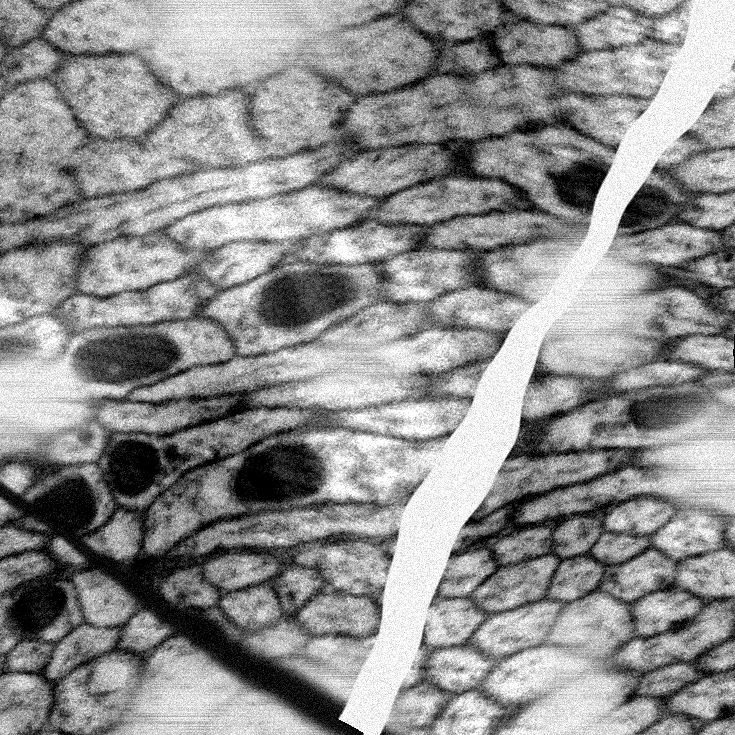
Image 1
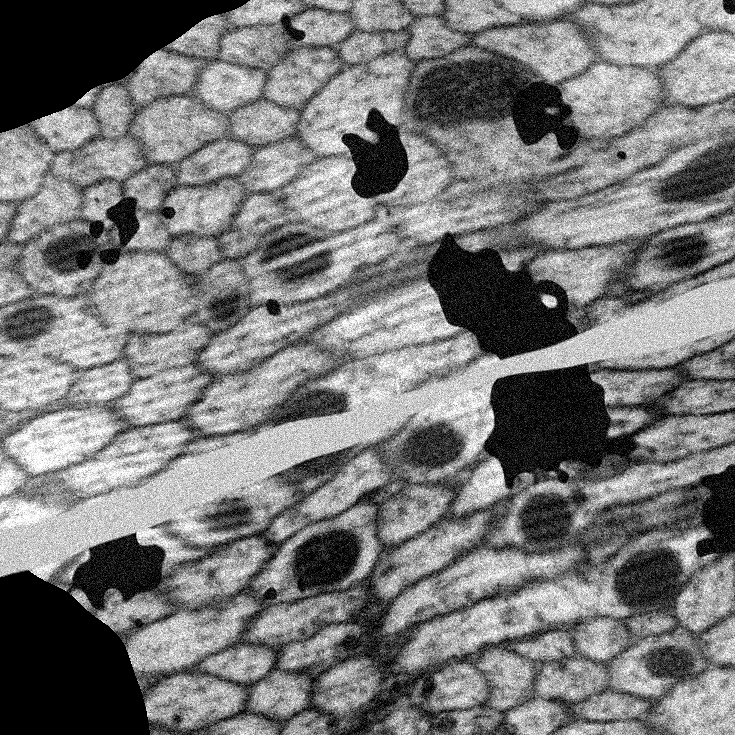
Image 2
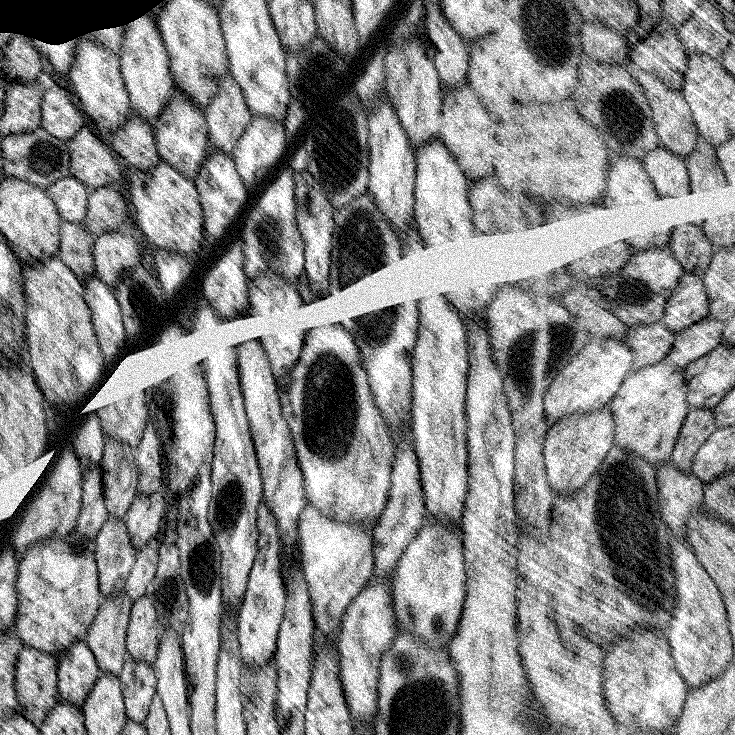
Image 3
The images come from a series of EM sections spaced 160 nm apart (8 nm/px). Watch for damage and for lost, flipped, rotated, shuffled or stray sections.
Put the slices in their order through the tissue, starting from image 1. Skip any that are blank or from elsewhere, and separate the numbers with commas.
1, 3, 2

